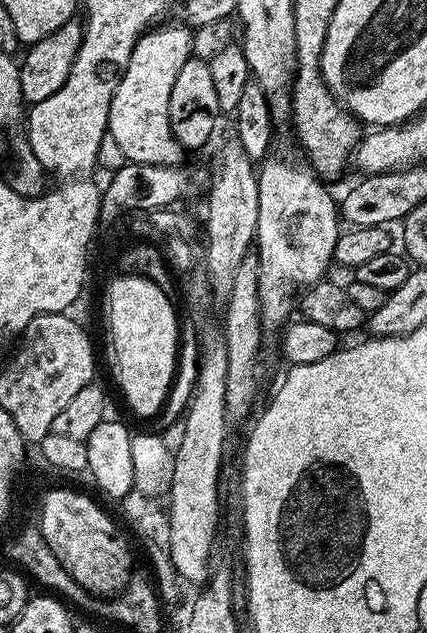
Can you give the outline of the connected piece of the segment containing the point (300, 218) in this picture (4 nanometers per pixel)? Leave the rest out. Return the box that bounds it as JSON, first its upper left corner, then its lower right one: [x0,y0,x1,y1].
[253,156,341,328]

